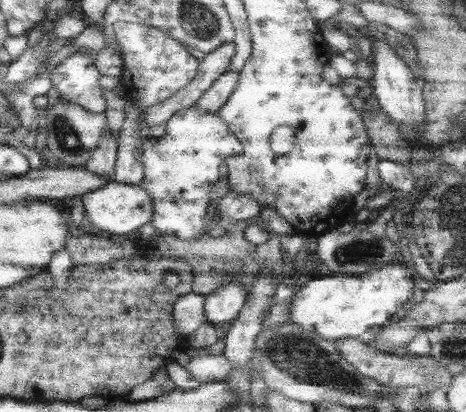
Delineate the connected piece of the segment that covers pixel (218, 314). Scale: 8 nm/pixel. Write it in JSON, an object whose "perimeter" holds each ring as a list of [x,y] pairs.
{"perimeter":[[[233,280],[207,296],[208,323],[216,326],[239,317],[242,309],[247,305],[248,291],[242,281]]]}

